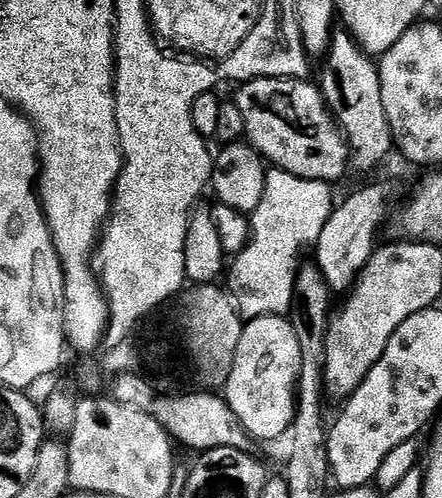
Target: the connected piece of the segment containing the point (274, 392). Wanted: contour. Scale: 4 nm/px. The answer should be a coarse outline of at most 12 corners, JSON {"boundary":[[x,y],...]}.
{"boundary":[[287,316],[245,322],[224,396],[253,440],[289,432],[299,339]]}

